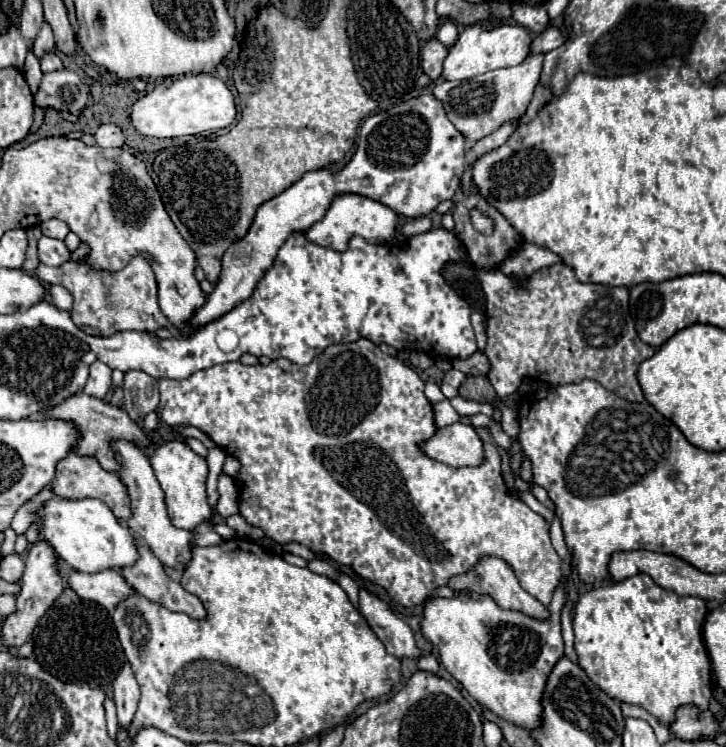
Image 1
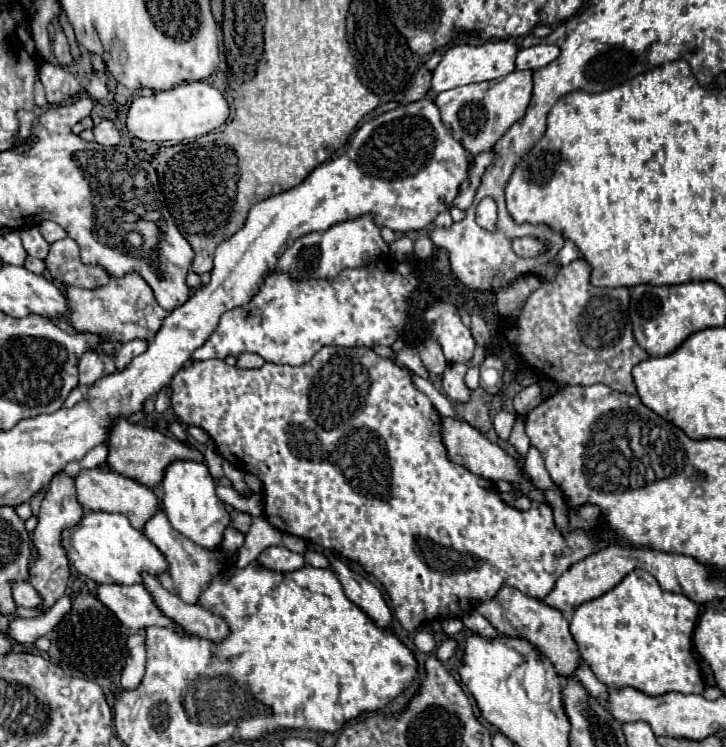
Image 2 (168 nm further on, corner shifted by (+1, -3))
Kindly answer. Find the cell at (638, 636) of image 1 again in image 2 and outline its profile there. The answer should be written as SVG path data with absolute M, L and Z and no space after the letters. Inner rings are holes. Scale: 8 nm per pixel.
M633 570L607 594L581 604L571 620L571 634L577 642L581 658L589 664L599 682L607 688L631 686L647 696L663 696L667 692L703 694L705 684L699 664L693 656L691 636L699 618L699 606L683 594L665 592L657 580L645 570Z

